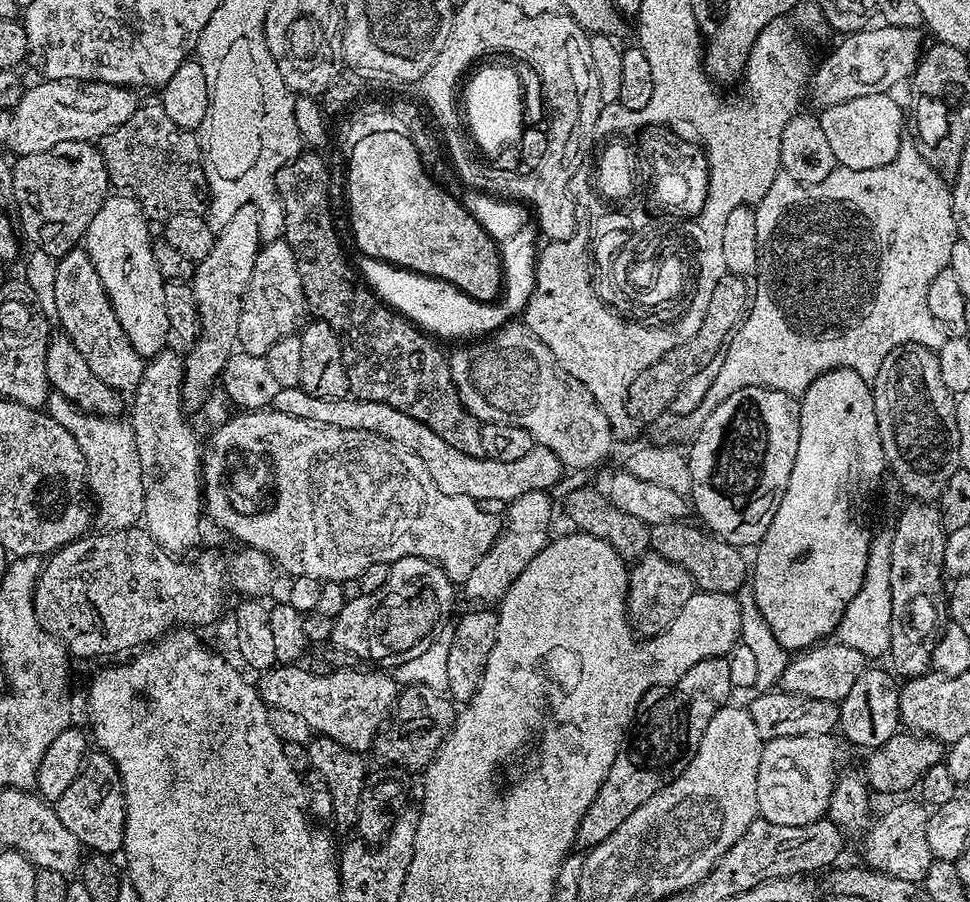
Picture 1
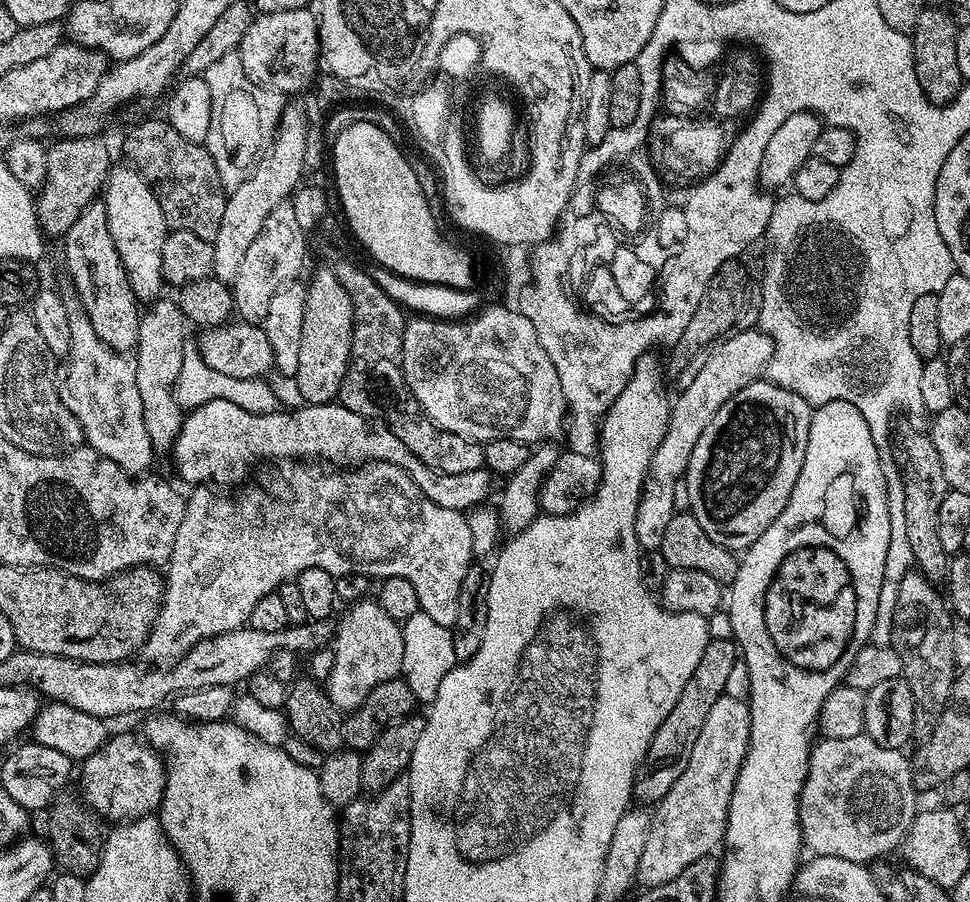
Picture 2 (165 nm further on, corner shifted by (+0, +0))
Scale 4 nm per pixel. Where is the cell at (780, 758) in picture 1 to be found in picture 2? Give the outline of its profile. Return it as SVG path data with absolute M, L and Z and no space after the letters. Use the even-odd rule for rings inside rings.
M863 734L854 738L817 739L808 755L808 773L800 795L800 839L803 847L818 856L846 858L863 865L895 848L897 851L903 845L904 835L918 811L912 766L904 754L899 748L878 746L878 742Z

